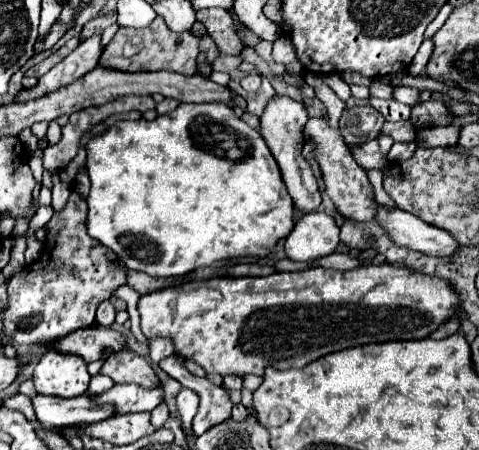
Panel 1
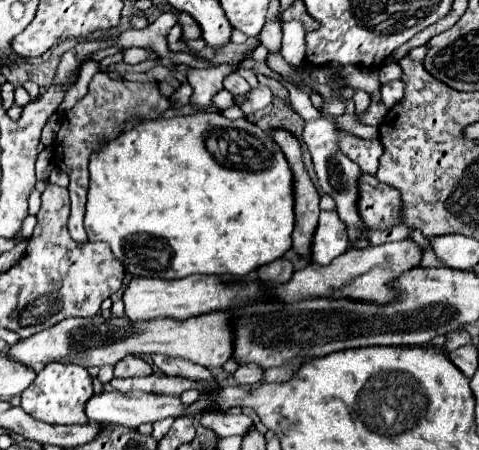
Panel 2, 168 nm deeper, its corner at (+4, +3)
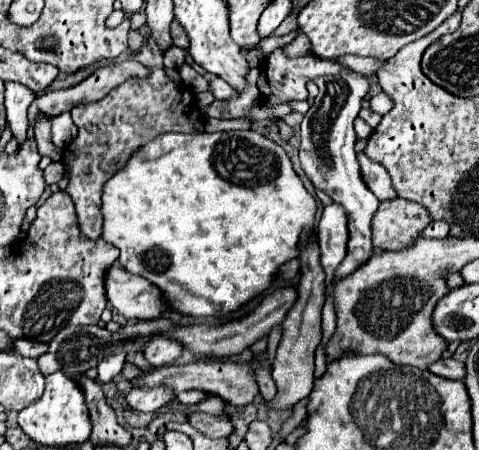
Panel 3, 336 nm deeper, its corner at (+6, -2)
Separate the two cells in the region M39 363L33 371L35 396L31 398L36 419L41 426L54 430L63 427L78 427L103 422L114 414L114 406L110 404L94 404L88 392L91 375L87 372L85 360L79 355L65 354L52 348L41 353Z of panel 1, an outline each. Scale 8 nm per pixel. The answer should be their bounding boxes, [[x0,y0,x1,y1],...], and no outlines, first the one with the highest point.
[[32,348,91,398],[31,393,114,430]]

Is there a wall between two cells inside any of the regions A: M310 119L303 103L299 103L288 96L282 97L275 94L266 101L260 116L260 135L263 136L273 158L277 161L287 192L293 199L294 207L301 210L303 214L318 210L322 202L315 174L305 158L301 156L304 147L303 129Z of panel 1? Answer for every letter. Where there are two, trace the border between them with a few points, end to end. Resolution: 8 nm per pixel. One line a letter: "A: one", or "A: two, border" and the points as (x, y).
A: one

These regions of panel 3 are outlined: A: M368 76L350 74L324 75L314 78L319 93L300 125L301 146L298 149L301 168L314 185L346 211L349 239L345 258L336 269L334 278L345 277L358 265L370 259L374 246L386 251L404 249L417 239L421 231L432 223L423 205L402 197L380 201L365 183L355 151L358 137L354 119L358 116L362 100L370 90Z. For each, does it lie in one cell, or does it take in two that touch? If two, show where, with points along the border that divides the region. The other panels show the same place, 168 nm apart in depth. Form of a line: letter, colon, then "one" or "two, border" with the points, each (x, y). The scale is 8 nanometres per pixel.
A: two, border (380, 201), (372, 214), (370, 225), (371, 241), (374, 245)

